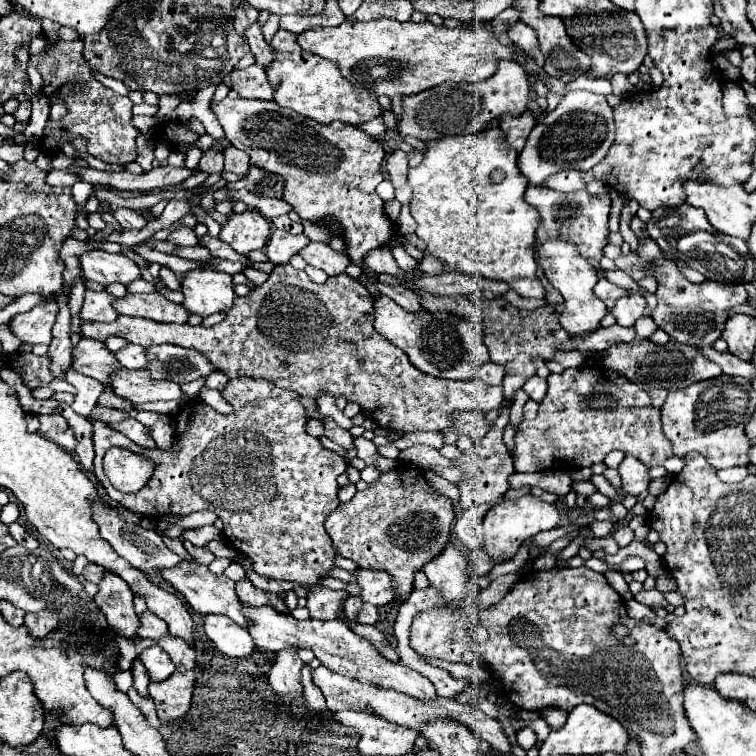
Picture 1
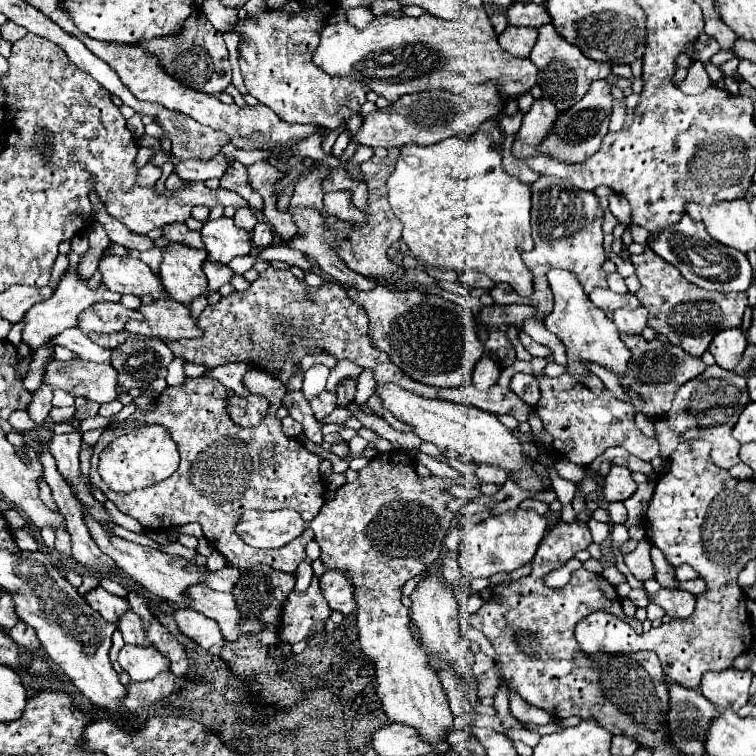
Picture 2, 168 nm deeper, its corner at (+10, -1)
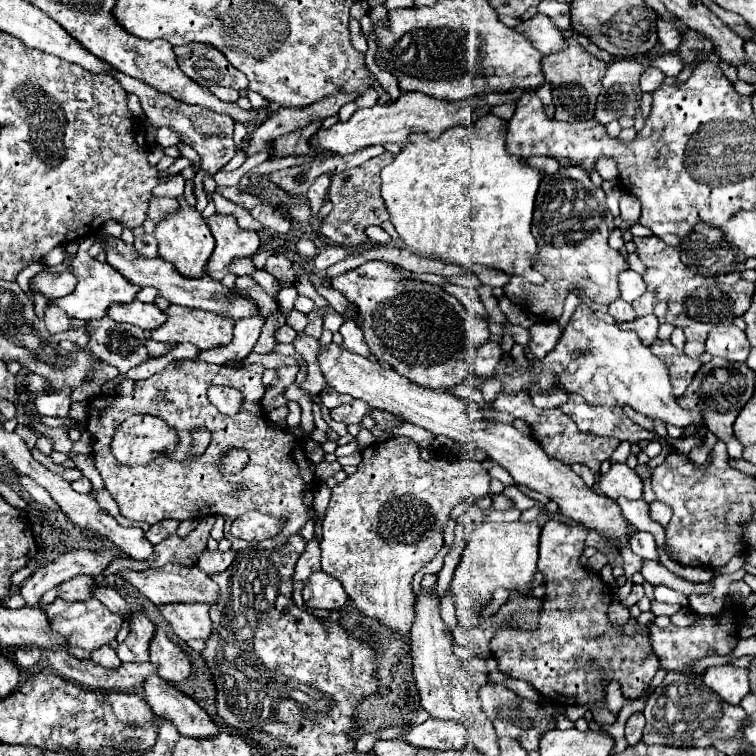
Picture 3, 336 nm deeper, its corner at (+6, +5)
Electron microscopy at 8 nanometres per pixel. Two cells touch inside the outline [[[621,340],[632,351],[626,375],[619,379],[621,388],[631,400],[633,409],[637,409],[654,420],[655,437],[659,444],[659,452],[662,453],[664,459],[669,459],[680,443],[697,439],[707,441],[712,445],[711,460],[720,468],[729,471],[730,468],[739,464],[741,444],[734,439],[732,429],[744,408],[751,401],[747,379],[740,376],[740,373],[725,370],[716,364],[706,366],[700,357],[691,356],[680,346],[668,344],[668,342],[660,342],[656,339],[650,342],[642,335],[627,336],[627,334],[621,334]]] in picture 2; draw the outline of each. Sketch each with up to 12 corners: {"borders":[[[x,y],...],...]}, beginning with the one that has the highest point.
{"borders":[[[642,335],[621,388],[653,420],[707,368],[680,346]],[[716,364],[678,389],[654,420],[659,452],[712,445],[741,462],[732,429],[750,401],[744,376]]]}

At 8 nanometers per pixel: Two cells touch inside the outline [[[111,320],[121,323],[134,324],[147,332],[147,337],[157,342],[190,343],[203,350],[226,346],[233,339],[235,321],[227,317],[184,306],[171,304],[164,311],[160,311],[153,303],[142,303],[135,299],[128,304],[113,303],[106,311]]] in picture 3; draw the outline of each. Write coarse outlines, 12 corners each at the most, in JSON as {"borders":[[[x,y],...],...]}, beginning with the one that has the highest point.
{"borders":[[[135,299],[113,303],[111,320],[134,324],[145,332],[159,328],[166,316],[153,303]],[[171,303],[151,340],[200,350],[232,342],[233,319]]]}

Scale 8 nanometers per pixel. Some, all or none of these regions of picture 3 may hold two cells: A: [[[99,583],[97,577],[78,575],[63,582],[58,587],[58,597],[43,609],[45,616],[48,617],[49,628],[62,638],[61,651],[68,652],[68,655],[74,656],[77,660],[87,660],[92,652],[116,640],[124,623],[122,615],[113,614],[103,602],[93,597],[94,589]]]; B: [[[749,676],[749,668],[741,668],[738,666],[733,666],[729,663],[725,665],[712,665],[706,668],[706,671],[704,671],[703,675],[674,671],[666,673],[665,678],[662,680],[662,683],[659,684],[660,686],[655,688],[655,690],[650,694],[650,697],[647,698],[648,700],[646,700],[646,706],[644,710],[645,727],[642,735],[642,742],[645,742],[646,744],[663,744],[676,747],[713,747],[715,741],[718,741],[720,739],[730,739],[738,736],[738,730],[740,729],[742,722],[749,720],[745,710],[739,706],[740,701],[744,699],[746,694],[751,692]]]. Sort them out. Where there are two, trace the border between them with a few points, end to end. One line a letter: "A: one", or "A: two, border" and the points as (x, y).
A: two, border (58, 597), (66, 600), (85, 600), (92, 597)
B: two, border (701, 675), (701, 679), (723, 699), (730, 704), (738, 705)

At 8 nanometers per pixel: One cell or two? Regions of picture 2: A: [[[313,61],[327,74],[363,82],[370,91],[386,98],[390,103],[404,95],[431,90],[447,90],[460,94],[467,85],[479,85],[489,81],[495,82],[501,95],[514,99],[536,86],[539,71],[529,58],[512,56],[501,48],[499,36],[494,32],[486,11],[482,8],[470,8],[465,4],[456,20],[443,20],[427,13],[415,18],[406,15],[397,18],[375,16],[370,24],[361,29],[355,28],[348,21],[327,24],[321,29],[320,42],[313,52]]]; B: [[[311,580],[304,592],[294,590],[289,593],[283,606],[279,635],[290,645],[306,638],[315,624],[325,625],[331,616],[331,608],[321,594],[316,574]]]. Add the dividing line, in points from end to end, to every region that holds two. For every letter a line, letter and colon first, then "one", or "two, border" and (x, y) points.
A: one
B: one

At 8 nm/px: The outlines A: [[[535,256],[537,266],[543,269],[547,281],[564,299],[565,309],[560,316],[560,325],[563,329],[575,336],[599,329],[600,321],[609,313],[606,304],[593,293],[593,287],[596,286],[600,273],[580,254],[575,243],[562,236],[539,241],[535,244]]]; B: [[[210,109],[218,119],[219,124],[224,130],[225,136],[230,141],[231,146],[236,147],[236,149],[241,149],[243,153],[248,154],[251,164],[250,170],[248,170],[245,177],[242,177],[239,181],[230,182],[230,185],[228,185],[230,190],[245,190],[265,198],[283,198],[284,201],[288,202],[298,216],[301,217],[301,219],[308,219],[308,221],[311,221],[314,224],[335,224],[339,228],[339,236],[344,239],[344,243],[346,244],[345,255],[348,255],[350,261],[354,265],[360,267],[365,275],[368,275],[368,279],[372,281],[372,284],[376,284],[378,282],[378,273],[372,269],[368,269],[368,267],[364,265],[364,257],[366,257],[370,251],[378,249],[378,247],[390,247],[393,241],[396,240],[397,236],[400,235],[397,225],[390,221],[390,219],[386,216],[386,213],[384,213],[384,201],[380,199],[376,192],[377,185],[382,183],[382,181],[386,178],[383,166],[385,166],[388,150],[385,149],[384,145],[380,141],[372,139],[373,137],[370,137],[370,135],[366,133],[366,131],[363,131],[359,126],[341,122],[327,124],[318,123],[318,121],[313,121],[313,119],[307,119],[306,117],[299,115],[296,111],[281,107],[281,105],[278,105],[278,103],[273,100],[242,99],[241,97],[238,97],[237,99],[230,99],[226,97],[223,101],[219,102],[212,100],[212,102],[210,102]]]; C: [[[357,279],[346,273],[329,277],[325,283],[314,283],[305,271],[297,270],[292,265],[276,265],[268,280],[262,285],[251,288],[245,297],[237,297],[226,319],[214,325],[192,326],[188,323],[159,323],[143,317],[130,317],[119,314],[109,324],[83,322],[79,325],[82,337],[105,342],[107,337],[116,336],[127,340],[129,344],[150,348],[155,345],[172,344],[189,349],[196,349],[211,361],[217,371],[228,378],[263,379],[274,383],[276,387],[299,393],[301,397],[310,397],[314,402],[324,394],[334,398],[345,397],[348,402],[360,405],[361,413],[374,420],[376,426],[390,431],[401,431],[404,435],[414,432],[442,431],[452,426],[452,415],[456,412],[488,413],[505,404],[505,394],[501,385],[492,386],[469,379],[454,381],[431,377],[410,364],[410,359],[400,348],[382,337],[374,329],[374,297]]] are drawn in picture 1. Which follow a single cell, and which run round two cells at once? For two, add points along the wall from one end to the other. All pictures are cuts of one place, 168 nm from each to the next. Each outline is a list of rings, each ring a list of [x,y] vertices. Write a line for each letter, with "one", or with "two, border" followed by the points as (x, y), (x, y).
A: one
B: two, border (251, 166), (259, 166), (269, 172), (279, 174), (283, 179), (282, 197)
C: one

